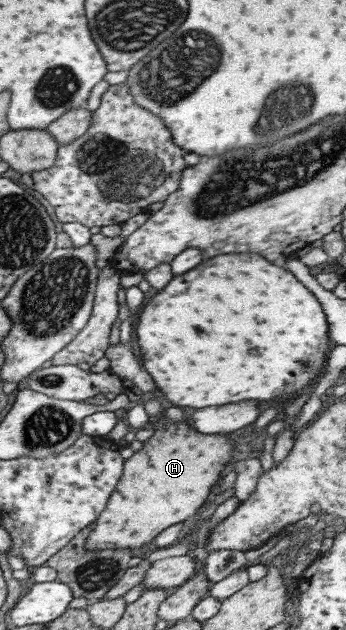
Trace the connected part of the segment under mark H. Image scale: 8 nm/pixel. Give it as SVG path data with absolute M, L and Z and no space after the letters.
M162 415L152 420L149 428L154 433L143 441L142 447L137 452L133 452L123 461L121 476L108 497L105 508L95 519L93 528L86 536L83 545L85 550L142 547L166 527L188 519L200 509L200 505L210 493L210 487L220 477L220 471L224 469L224 465L236 458L232 454L234 447L230 445L226 435L200 435L190 425L166 421Z

